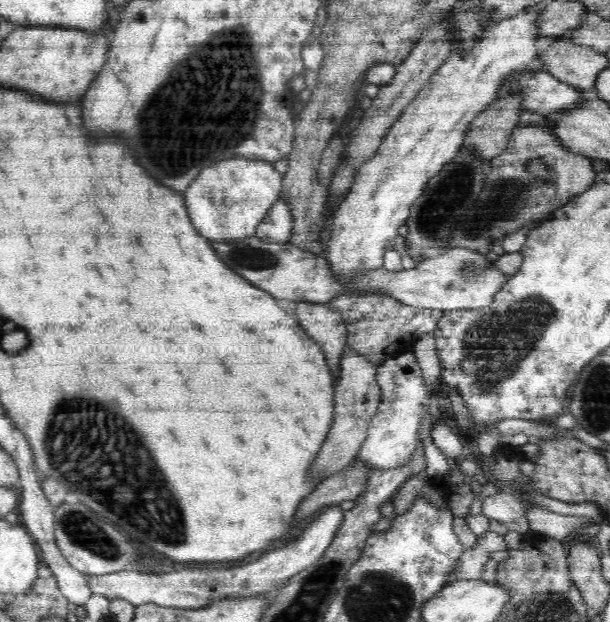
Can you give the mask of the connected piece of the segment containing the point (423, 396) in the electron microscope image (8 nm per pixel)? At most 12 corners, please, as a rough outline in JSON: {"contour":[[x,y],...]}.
{"contour":[[412,349],[378,368],[381,401],[355,456],[404,466],[430,410]]}

